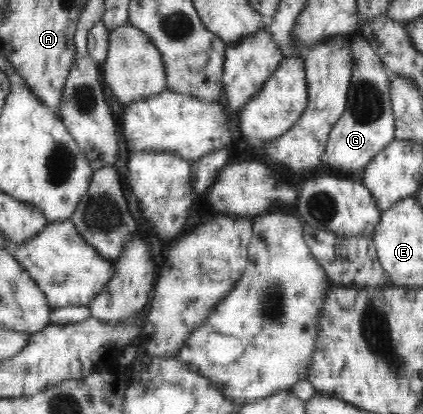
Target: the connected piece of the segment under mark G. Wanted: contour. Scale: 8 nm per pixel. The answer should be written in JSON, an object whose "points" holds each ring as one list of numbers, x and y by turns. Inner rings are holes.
{"points":[[354,36,352,49,352,78,344,114,335,122,325,148,326,162,340,170,362,170,394,140,395,118,390,96,390,72,364,38]]}

